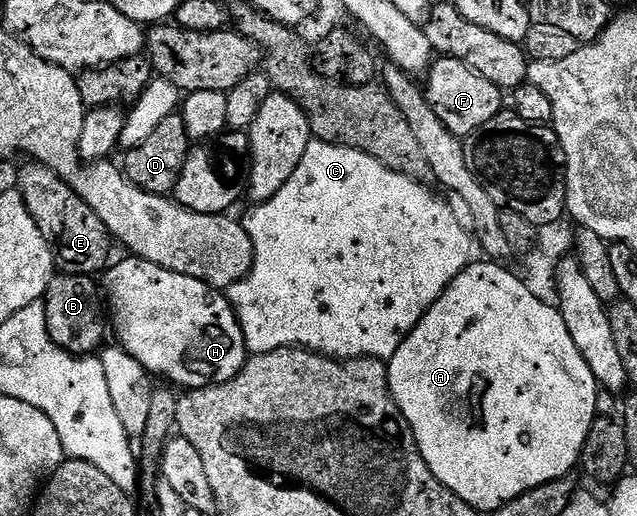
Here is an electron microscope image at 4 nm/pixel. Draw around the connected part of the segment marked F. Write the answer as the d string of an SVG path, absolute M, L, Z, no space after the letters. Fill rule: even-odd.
M438 57L430 65L427 77L429 79L423 82L427 104L435 110L435 116L439 116L439 120L443 120L445 127L457 138L464 140L471 132L483 128L483 124L487 124L491 116L501 113L503 109L503 91L491 84L491 80L479 76L479 72L475 72L459 60Z

